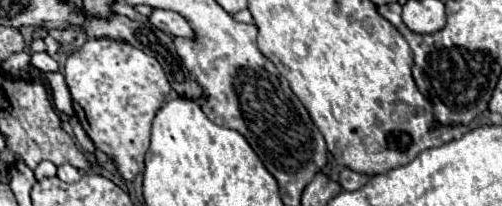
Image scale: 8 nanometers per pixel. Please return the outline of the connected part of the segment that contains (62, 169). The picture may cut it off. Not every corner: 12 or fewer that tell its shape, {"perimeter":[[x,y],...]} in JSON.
{"perimeter":[[70,164],[58,166],[62,182],[78,182],[80,172]]}

